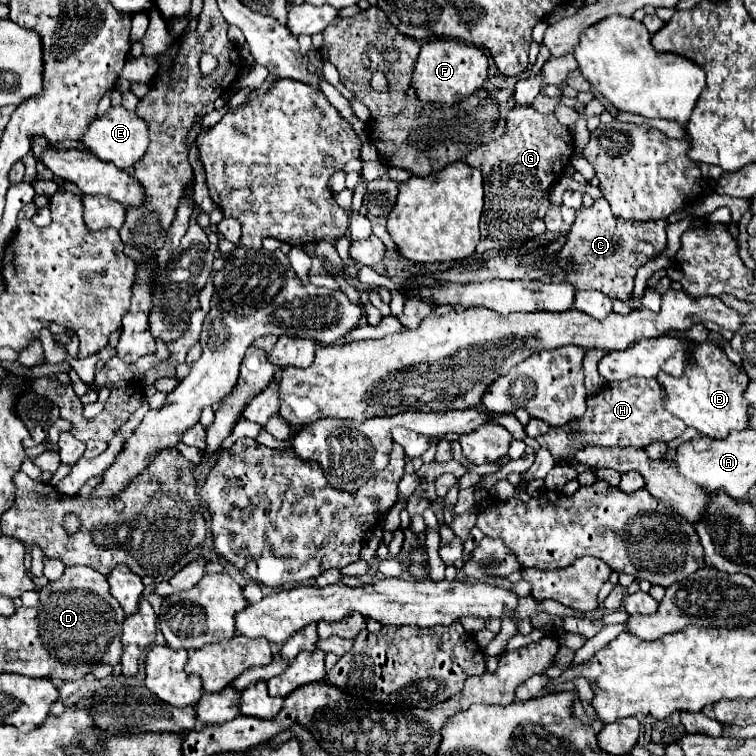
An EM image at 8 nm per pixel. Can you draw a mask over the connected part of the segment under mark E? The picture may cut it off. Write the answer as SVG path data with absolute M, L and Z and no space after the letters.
M122 105L120 107L110 107L104 117L96 117L82 141L88 145L88 149L98 159L102 159L106 163L112 163L112 165L116 165L120 169L132 167L146 153L148 143L150 143L148 129L146 129L144 121L136 113L126 111Z

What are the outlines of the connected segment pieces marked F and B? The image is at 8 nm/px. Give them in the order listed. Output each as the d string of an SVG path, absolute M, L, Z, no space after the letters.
M426 41L414 65L412 87L424 103L460 103L466 95L482 89L488 71L488 57L476 45L462 41Z
M710 341L692 345L692 353L688 353L688 369L684 369L682 377L674 379L666 373L660 373L656 379L664 389L664 407L678 419L682 419L688 427L698 429L706 437L724 439L730 431L742 431L748 427L748 403L744 399L744 389L750 383L748 375L736 367L726 353Z

